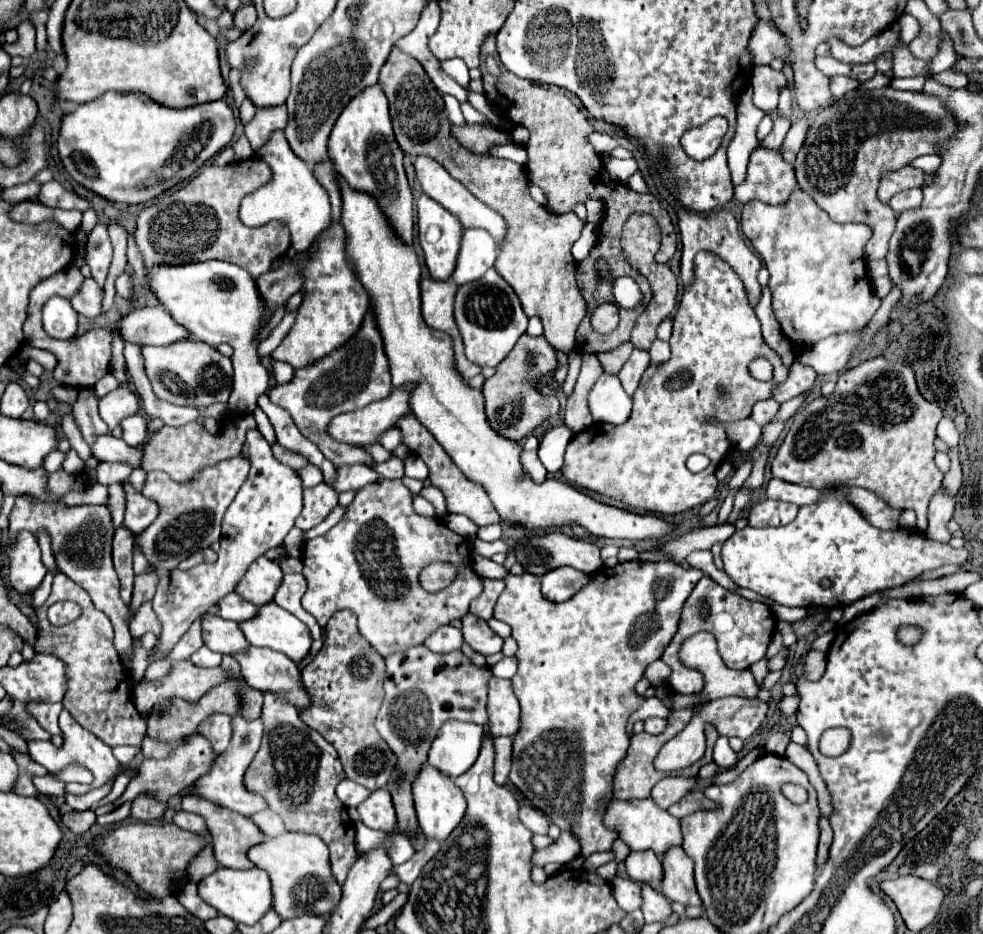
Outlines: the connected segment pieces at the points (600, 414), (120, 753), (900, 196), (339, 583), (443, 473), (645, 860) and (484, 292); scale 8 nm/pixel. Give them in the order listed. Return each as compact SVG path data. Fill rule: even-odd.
M610 373L598 377L588 395L588 403L596 423L620 425L632 415L632 399L622 389L620 379Z
M118 745L112 751L114 751L114 757L122 765L132 765L136 761L136 757L140 755L140 747L132 747L132 745Z
M908 189L908 191L896 193L888 203L894 211L902 211L902 209L918 207L920 201L922 201L922 189Z
M382 479L380 483L366 485L358 491L356 499L346 507L344 519L334 525L326 535L308 539L302 553L304 579L308 589L302 597L302 607L326 627L328 619L340 609L352 609L358 615L358 629L366 641L382 655L400 653L400 649L410 649L412 645L422 645L438 627L450 625L454 619L462 619L468 613L468 605L482 593L482 583L470 567L470 541L456 535L440 519L430 519L414 513L412 493L402 481ZM432 561L448 561L458 569L454 581L436 593L422 589L418 577Z
M414 415L404 417L404 421L400 421L398 429L402 431L402 443L408 445L410 451L414 451L414 455L422 457L422 461L428 465L430 477L432 477L430 481L432 481L432 485L436 485L438 489L442 489L442 493L446 497L446 509L448 509L448 513L466 515L476 525L500 523L500 515L496 513L496 509L494 509L494 505L492 505L485 489L479 484L468 481L468 477L464 477L464 473L460 473L460 469L456 467L456 463L448 457L448 453L440 447L440 443L434 441L434 437L422 427L422 423Z
M630 851L626 857L626 873L634 881L650 883L650 885L660 885L662 881L662 863L656 853L650 851Z
M488 269L478 281L458 287L454 319L466 347L466 357L480 367L496 367L508 355L528 325L528 317L516 293L494 269Z

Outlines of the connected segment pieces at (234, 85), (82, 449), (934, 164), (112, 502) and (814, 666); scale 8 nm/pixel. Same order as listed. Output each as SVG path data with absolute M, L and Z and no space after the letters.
M230 71L230 77L228 77L228 95L232 97L234 107L240 107L242 101L246 99L244 91L240 89L240 73L238 71Z
M70 413L64 415L64 419L62 419L62 429L64 429L64 433L66 433L72 449L80 455L80 459L82 459L82 461L88 461L88 459L92 457L92 451L90 451L90 447L84 443L84 439L82 439L76 423L72 421L72 415L70 415Z
M922 155L922 157L914 159L910 165L922 169L924 173L934 173L940 167L940 155Z
M114 483L108 487L108 511L110 511L110 517L112 517L112 525L114 529L118 529L124 521L124 505L126 505L126 499L124 499L124 487L122 483Z
M810 651L805 657L804 678L809 681L818 681L826 669L826 664L826 653Z

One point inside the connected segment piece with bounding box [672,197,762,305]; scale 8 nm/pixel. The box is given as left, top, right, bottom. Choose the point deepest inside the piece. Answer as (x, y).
(720, 235)

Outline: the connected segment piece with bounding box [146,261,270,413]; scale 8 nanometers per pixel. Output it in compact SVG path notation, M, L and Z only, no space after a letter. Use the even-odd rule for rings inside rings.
M202 261L188 265L156 265L154 269L148 269L146 285L160 305L172 313L172 319L180 321L192 337L206 343L230 343L234 347L234 385L228 409L232 413L252 413L258 395L266 393L270 383L270 371L260 363L256 353L258 343L254 343L264 313L264 301L256 291L254 279L238 265L226 261Z

